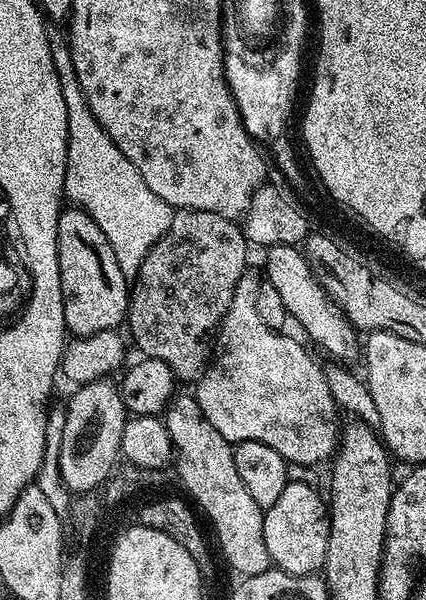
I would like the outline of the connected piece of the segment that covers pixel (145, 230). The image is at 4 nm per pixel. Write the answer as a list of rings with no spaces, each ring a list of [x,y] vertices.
[[[67,36],[56,37],[56,49],[50,49],[50,59],[54,59],[58,83],[62,83],[62,99],[66,99],[68,150],[64,176],[65,198],[75,208],[90,215],[98,227],[102,227],[102,235],[106,235],[106,239],[110,239],[110,247],[114,247],[122,275],[134,279],[140,274],[144,262],[142,251],[162,239],[166,221],[166,213],[165,217],[163,213],[165,203],[158,199],[158,195],[154,195],[154,191],[150,191],[150,187],[146,187],[146,179],[138,175],[134,163],[130,163],[122,151],[118,151],[114,139],[110,139],[102,123],[94,119],[94,111],[90,111],[74,71],[74,59],[70,55]]]

